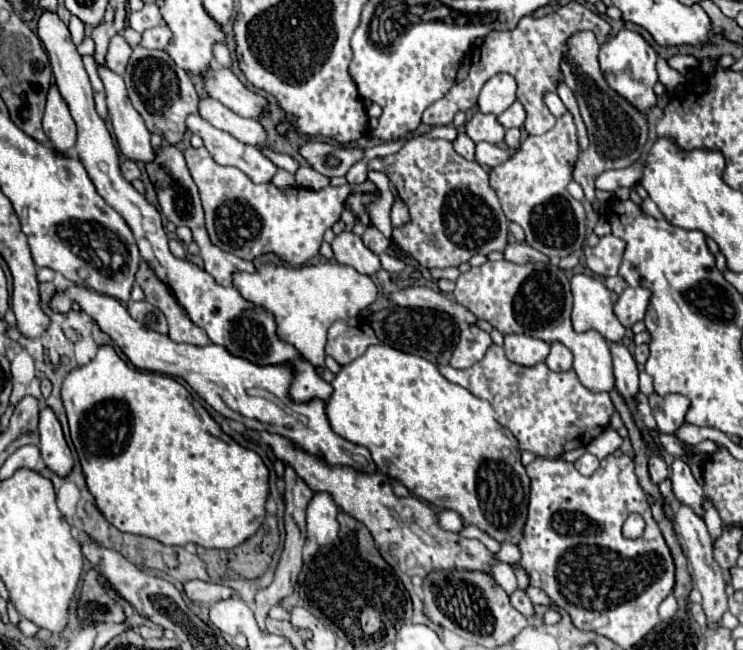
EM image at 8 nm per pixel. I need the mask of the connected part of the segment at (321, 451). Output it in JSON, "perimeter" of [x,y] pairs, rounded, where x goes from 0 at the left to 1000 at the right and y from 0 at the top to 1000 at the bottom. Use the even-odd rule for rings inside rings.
{"perimeter":[[[104,437],[79,446],[66,462],[66,474],[79,483],[90,483],[98,477],[98,468],[109,474],[117,486],[131,495],[131,502],[163,535],[163,542],[176,554],[179,563],[190,569],[203,569],[225,578],[236,578],[249,585],[260,603],[273,612],[284,628],[289,628],[303,643],[319,646],[341,662],[359,662],[378,668],[413,692],[421,702],[437,705],[443,714],[472,717],[483,726],[505,726],[505,714],[491,686],[480,686],[462,671],[451,668],[443,655],[443,643],[437,637],[437,622],[432,615],[419,615],[410,622],[397,622],[389,615],[389,591],[394,585],[394,566],[389,563],[346,563],[327,551],[311,548],[300,532],[257,532],[238,529],[227,517],[211,514],[187,495],[182,495],[171,474],[141,452],[133,452],[122,443],[112,443]]]}

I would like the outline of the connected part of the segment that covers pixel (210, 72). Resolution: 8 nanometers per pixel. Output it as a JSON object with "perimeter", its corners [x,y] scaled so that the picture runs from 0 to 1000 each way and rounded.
{"perimeter":[[[279,105],[273,114],[273,135],[284,151],[295,154],[300,163],[327,182],[346,182],[357,163],[357,154],[349,145],[332,138],[306,105]]]}

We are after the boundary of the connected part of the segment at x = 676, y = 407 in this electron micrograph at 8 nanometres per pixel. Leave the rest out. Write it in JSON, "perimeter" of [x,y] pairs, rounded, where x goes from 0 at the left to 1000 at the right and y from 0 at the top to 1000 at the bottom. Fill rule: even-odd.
{"perimeter":[[[876,606],[873,622],[879,628],[884,658],[895,668],[906,668],[906,662],[922,649],[922,634],[927,628],[927,615],[922,609],[914,609],[914,606],[900,606],[900,609]]]}

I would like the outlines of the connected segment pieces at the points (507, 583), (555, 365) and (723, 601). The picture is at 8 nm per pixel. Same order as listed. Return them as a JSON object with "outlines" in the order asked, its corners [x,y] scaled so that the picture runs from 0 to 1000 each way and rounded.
{"outlines":[[[[670,863],[661,872],[661,880],[664,889],[685,917],[696,906],[696,891],[685,868]]],[[[744,529],[734,557],[747,572],[763,572],[771,566],[771,545],[758,529]]],[[[914,778],[911,791],[908,791],[908,803],[911,803],[911,818],[917,825],[917,837],[925,846],[925,858],[930,868],[930,877],[935,883],[935,902],[941,905],[943,917],[946,917],[946,942],[952,948],[952,960],[954,963],[970,963],[970,951],[978,942],[978,914],[976,914],[976,892],[970,883],[970,871],[962,865],[960,858],[960,846],[957,846],[957,822],[949,809],[949,800],[941,797],[935,791],[935,785],[930,785],[927,778]]]]}

